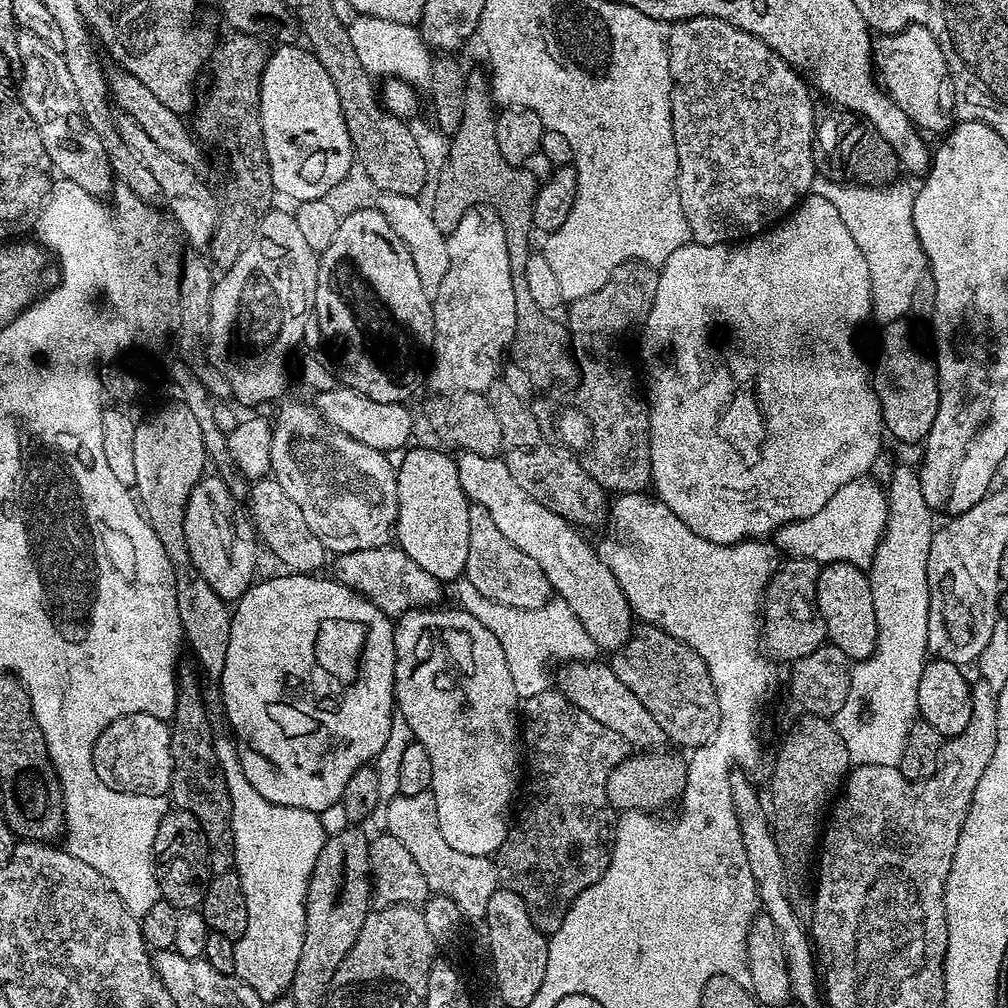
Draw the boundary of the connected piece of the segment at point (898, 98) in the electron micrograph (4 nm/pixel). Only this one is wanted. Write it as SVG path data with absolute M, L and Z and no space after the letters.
M909 24L901 32L889 32L881 35L874 52L874 64L878 69L882 87L888 97L915 122L916 127L928 132L949 131L950 123L944 117L944 111L954 104L952 81L949 79L948 63L942 54L942 46L920 24Z

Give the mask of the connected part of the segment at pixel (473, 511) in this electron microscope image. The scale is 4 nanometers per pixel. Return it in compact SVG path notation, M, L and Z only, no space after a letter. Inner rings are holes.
M473 503L469 507L470 546L463 575L486 598L494 598L494 602L502 602L502 606L514 606L522 610L534 610L548 603L553 595L546 574L542 574L542 566L530 558L530 554L522 554L498 526L494 526L494 518L481 504Z

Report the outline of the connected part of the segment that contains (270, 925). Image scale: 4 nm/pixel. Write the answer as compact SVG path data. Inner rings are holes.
M227 735L216 736L216 757L226 778L226 786L230 790L232 803L232 833L236 847L236 872L240 876L240 885L244 892L252 892L246 898L246 930L235 941L234 966L235 976L250 986L254 994L262 1001L269 1002L285 995L291 989L294 970L298 970L298 958L302 954L304 927L306 926L306 890L308 880L312 877L314 862L320 857L320 851L326 839L324 824L319 815L310 810L298 810L294 806L280 806L262 798L254 786L242 774L242 762L236 753L236 745ZM248 876L256 876L252 884L248 884Z

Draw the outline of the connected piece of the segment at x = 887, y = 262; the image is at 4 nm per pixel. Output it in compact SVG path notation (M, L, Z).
M823 178L817 179L814 184L815 195L830 198L838 214L842 214L842 222L846 222L846 230L854 234L854 242L858 242L858 250L862 250L862 258L866 258L866 266L872 275L872 316L881 316L881 321L884 322L909 315L907 312L916 300L916 291L919 290L920 283L926 280L928 266L912 217L917 185L904 179L908 178L897 178L883 188L867 188L865 184L837 184L835 180Z

